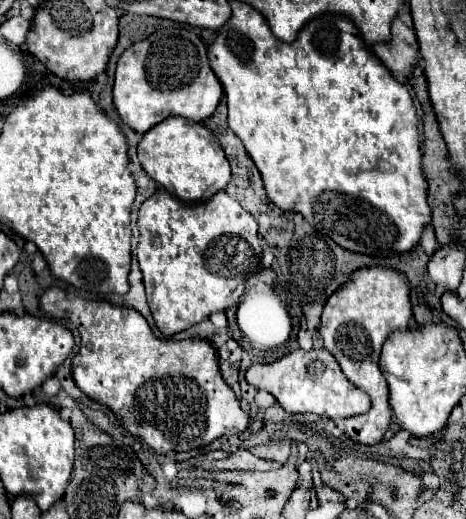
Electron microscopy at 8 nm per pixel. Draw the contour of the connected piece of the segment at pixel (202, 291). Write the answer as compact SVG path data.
M159 188L141 204L137 224L141 234L137 260L143 272L153 320L163 336L173 336L191 328L193 324L199 324L213 312L223 312L235 306L245 290L247 278L251 278L261 268L261 242L257 236L257 222L237 200L225 192L217 192L213 198L201 204L185 204L183 200L171 196L165 188Z

